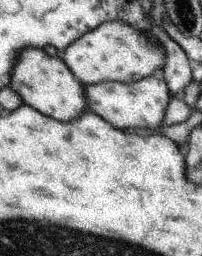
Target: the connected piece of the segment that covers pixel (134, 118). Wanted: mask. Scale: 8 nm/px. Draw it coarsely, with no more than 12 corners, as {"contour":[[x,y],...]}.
{"contour":[[164,80],[84,84],[86,109],[113,128],[156,129]]}

